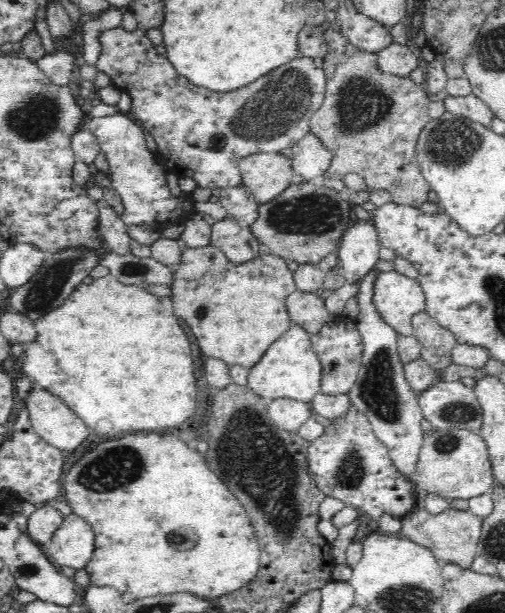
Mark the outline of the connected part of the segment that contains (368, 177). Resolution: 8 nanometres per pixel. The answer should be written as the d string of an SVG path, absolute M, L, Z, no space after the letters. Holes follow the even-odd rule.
M332 27L324 36L328 47L328 55L324 58L326 75L325 98L321 107L313 112L309 119L309 128L331 152L329 165L323 172L326 187L335 190L343 200L350 204L362 205L369 200L373 190L388 191L395 204L417 205L428 202L427 194L431 190L422 174L417 155L419 134L430 122L428 106L430 103L426 86L418 85L410 76L398 76L384 73L378 69L376 53L370 53L354 46L344 35ZM356 173L366 183L364 190L353 190L344 185L344 175Z

